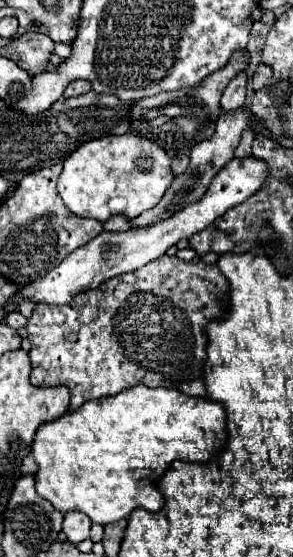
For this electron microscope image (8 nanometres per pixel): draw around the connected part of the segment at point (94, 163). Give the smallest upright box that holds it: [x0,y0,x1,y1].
[57,133,171,223]

